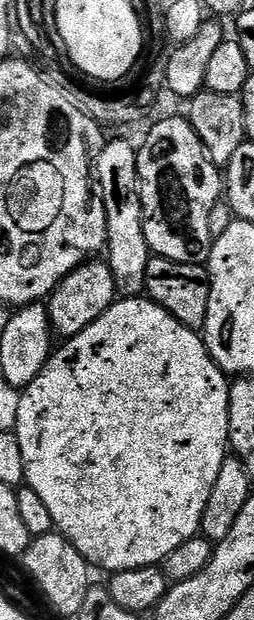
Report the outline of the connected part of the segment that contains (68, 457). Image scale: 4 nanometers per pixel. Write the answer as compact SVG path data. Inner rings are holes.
M121 298L101 315L83 334L68 337L65 344L50 355L44 370L21 392L16 433L19 446L23 446L25 484L43 498L47 510L51 510L53 527L66 536L83 554L94 569L106 568L112 574L136 568L160 565L179 546L194 539L201 531L203 510L215 490L215 478L227 458L229 448L229 385L226 373L211 358L200 331L183 326L170 312L163 310L148 298Z

